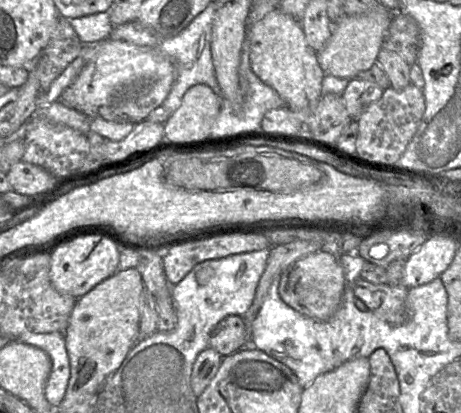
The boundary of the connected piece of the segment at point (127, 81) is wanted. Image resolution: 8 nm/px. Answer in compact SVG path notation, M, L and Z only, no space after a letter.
M109 38L98 45L94 58L63 91L58 101L90 119L99 117L137 125L163 105L175 79L174 63L156 48Z

